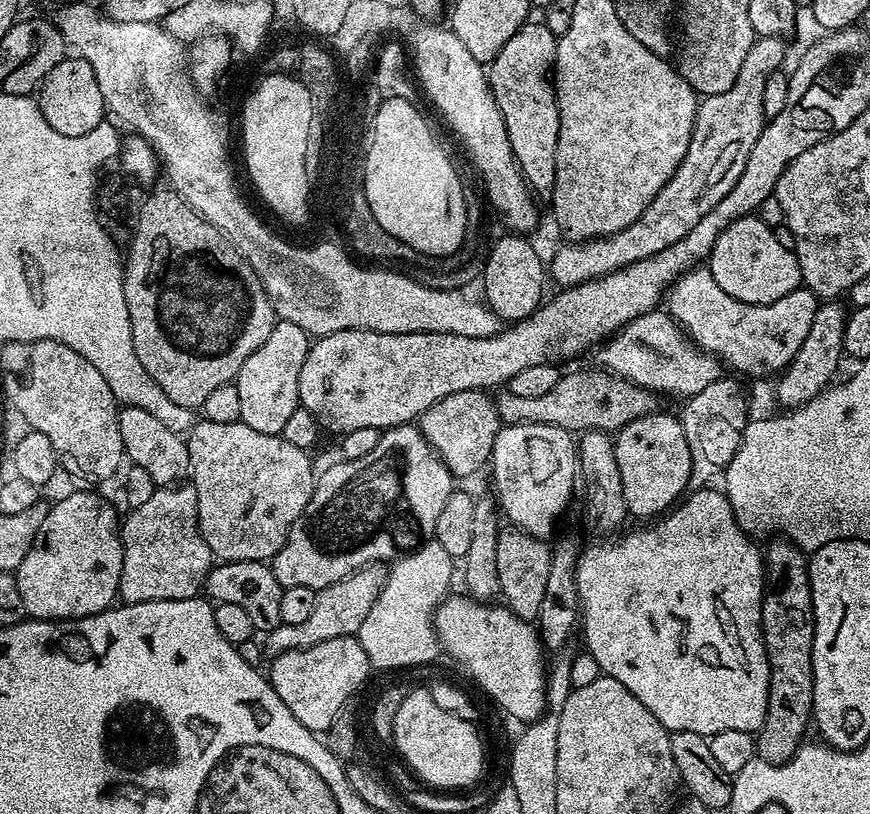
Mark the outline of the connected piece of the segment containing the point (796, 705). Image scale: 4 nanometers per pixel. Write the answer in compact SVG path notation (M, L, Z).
M776 538L772 542L763 553L764 571L770 585L762 602L762 634L769 667L768 705L764 725L756 736L756 754L769 764L784 764L800 748L804 731L813 723L812 651L816 623L808 581L809 557L791 540Z

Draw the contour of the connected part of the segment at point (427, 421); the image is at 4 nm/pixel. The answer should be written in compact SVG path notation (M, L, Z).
M462 390L434 402L434 406L420 416L418 427L436 451L436 457L452 471L453 477L460 478L474 475L491 461L494 438L502 425L495 399L487 391Z

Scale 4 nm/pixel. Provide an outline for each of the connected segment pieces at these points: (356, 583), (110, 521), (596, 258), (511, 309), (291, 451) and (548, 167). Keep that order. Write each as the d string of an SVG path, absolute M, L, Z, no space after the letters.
M383 567L359 568L353 576L347 576L336 584L319 589L316 593L314 611L311 612L310 618L306 618L306 622L298 622L298 626L281 624L263 637L262 647L265 653L279 654L288 652L291 648L309 648L318 642L326 642L330 638L356 636L362 622L366 622L366 614L374 610L374 602L378 602L380 589L386 583L385 569L380 568Z
M72 492L69 496L64 496L55 505L49 507L46 514L46 522L37 530L34 542L22 558L22 562L14 569L14 575L18 582L18 594L22 594L25 613L34 620L80 620L83 616L96 616L100 612L113 607L120 591L120 579L122 578L122 538L120 537L121 517L116 517L116 512L99 496L96 492Z
M753 50L746 54L746 62L742 62L742 70L738 70L738 82L726 90L726 94L714 94L705 96L699 101L696 109L696 121L690 138L690 146L686 146L686 154L678 166L678 170L658 190L654 202L646 206L646 210L636 222L630 222L624 230L618 230L618 234L603 236L597 240L585 240L583 242L564 242L561 248L550 260L550 280L560 288L573 288L587 280L593 280L599 276L605 276L619 268L630 266L634 262L640 262L642 258L650 258L654 254L666 250L666 246L674 246L678 238L686 238L690 229L706 215L709 210L714 210L726 194L730 194L730 186L738 182L738 174L742 174L742 166L746 166L746 158L750 158L750 150L754 142L758 142L760 131L765 126L766 117L762 110L762 90L764 89L764 77L766 68L760 65L759 51Z
M504 234L492 244L488 257L483 257L482 283L484 296L492 313L502 322L515 322L533 316L545 299L546 264L540 261L536 248L524 234Z
M197 419L186 433L190 486L196 492L198 526L206 546L210 546L217 561L271 561L282 550L294 522L306 510L312 497L314 471L308 461L309 453L298 446L290 446L283 435L258 434L245 424L227 424Z
M529 22L498 50L487 69L488 84L492 87L498 110L506 122L510 150L533 193L551 193L558 154L560 111L556 105L554 69L556 67L557 36L543 22Z

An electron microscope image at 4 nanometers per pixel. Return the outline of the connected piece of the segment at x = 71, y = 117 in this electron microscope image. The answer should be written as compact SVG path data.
M75 54L58 62L58 66L54 66L50 74L46 74L38 89L38 103L46 122L50 122L50 126L54 126L58 134L66 134L70 138L90 134L90 130L106 120L102 90L98 90L98 78L94 78L90 62Z

